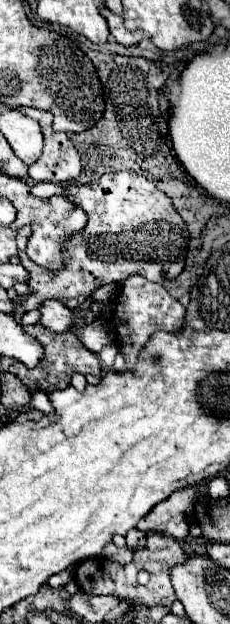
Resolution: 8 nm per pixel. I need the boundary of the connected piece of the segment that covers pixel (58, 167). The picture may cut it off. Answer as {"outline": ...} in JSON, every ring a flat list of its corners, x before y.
{"outline":[[26,107,24,113,32,119,36,119,44,133,44,149,40,159,28,167,28,175,34,181,52,181,52,183,64,183,72,181,80,175,80,155,76,147,72,145,70,137,66,133,56,133,52,129,52,115,48,111]]}

